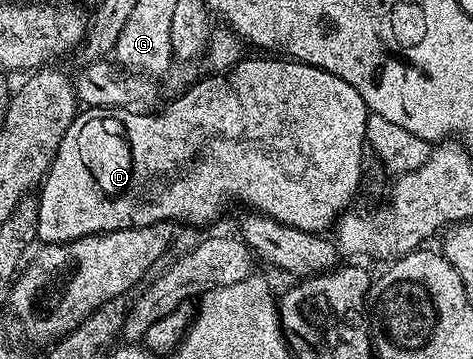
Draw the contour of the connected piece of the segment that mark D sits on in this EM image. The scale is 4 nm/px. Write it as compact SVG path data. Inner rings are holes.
M243 57L222 73L208 74L208 79L193 84L184 95L177 96L168 105L167 111L163 109L150 115L138 115L137 113L123 112L118 107L88 107L80 110L69 125L69 129L57 149L55 159L51 162L51 167L47 170L41 183L41 190L38 192L40 195L37 195L39 204L38 238L43 239L44 244L71 243L74 239L80 239L86 235L101 235L104 231L120 231L130 227L151 227L155 223L176 221L175 219L180 219L178 222L183 225L204 225L203 223L213 222L230 203L244 203L244 208L273 217L285 224L286 227L296 227L302 231L316 233L326 232L326 227L330 228L352 206L351 198L354 197L355 190L358 189L359 182L363 179L363 143L365 147L368 142L369 112L367 103L361 97L361 93L357 93L357 89L353 89L353 85L349 85L349 81L341 81L341 77L337 77L331 71L286 57L259 58L263 59ZM235 119L243 119L243 127L230 127ZM229 130L244 132L247 135L267 135L267 157L243 157L243 155L251 155L251 149L243 147L241 139L225 137Z

